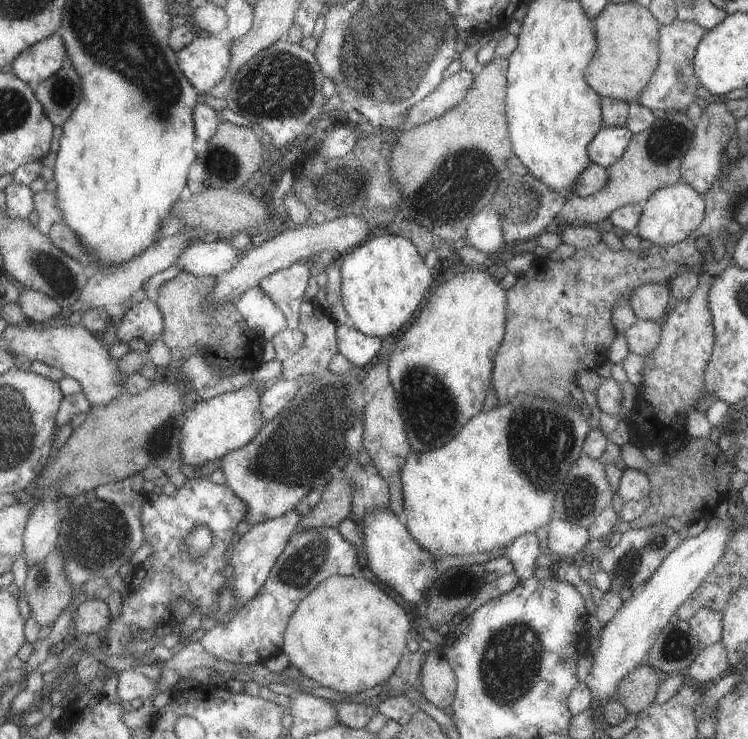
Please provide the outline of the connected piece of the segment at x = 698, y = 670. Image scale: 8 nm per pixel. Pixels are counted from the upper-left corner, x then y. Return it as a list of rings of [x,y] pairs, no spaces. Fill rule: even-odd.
[[[722,640],[702,649],[687,668],[686,678],[696,685],[719,680],[722,674],[728,674],[726,670],[729,664],[726,654],[727,650]]]

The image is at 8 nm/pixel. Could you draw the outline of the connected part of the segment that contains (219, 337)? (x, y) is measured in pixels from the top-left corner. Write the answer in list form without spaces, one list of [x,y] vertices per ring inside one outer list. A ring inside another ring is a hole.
[[[184,270],[177,277],[164,283],[160,288],[158,303],[165,316],[163,339],[168,346],[172,347],[174,357],[168,372],[164,374],[182,384],[182,388],[186,388],[186,394],[192,394],[194,401],[200,400],[201,397],[196,393],[197,389],[193,386],[191,379],[185,374],[183,366],[186,361],[193,359],[195,356],[204,357],[205,361],[217,370],[219,379],[229,379],[229,376],[237,375],[242,371],[254,371],[264,364],[262,361],[263,346],[268,340],[263,334],[249,325],[236,303],[223,303],[220,305],[219,302],[211,302],[210,295],[213,295],[217,284],[220,282],[219,276],[206,275],[205,277],[199,277],[188,270]]]

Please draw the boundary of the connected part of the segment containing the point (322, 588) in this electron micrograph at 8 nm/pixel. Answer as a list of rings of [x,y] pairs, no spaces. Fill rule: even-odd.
[[[332,575],[314,590],[293,614],[293,618],[289,622],[289,627],[285,634],[284,651],[291,658],[291,664],[300,669],[302,674],[318,681],[323,690],[332,691],[332,693],[336,694],[336,697],[350,698],[355,694],[358,694],[358,692],[370,690],[370,688],[374,688],[374,686],[378,686],[378,684],[384,684],[388,678],[394,678],[394,671],[396,670],[400,659],[404,656],[404,651],[406,651],[410,639],[410,630],[412,630],[410,618],[406,611],[404,611],[404,608],[396,603],[390,596],[386,595],[377,584],[365,577]]]

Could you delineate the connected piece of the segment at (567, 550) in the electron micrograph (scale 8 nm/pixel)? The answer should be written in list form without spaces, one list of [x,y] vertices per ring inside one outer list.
[[[552,519],[548,524],[549,554],[558,560],[572,560],[591,539],[586,527],[574,526],[563,520]]]

